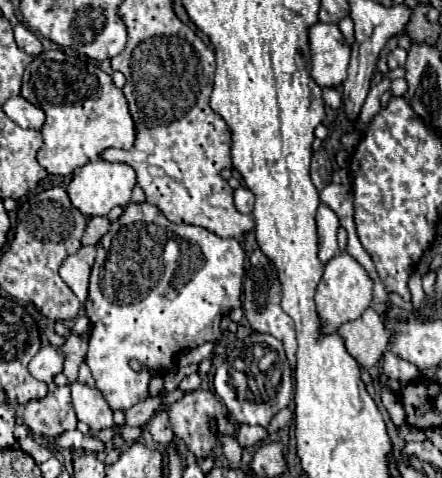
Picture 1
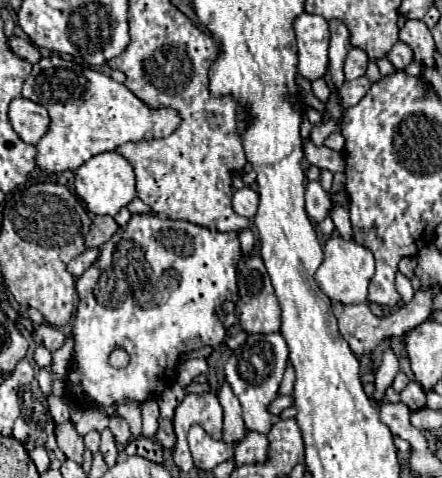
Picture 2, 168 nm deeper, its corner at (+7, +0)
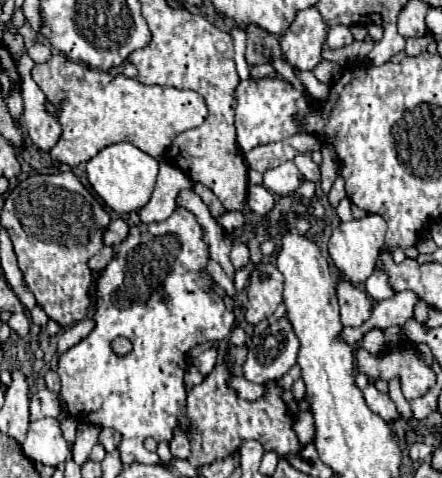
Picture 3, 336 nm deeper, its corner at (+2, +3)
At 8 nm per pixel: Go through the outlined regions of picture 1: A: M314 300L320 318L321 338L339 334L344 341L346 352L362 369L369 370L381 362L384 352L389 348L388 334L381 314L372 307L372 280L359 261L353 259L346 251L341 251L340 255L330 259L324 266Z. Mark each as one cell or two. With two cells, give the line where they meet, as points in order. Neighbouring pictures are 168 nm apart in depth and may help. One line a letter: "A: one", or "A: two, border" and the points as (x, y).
A: two, border (371, 307), (367, 308), (357, 318), (345, 322), (337, 330), (337, 333)

